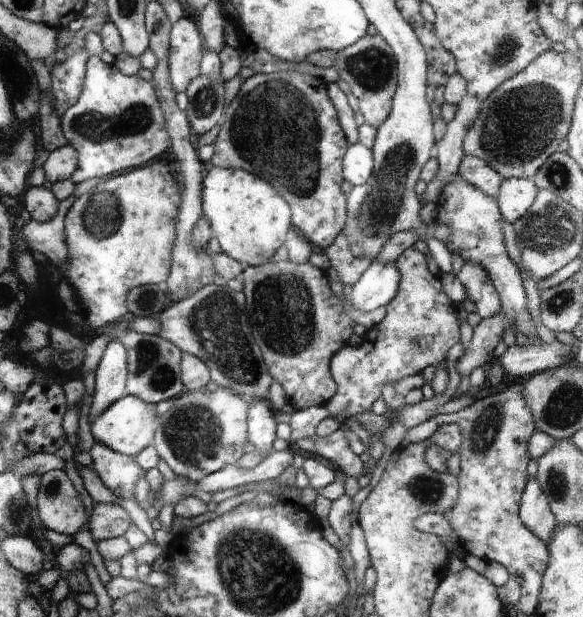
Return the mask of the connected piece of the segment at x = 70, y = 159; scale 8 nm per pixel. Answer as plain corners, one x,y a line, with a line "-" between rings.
70,144
59,147
49,153
42,167
45,169
46,180
53,184
66,181
78,170
78,151

